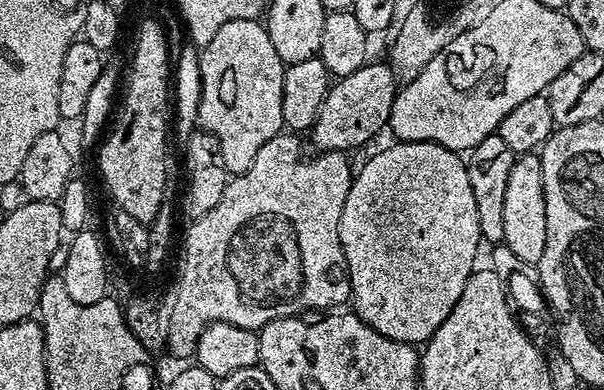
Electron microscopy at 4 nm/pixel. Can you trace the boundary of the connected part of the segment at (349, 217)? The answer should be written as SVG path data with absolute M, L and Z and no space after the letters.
M393 142L393 147L372 155L364 163L364 168L355 172L352 180L352 188L346 197L346 205L342 209L342 221L340 222L340 240L344 256L348 262L348 280L352 286L350 300L355 314L368 327L372 327L382 337L390 337L399 343L423 345L428 338L436 332L438 325L450 317L450 309L458 305L458 297L462 297L462 289L466 289L466 281L472 276L476 263L476 250L482 247L480 230L478 229L478 209L474 205L474 193L470 193L470 177L465 160L459 154L436 143L406 143Z

